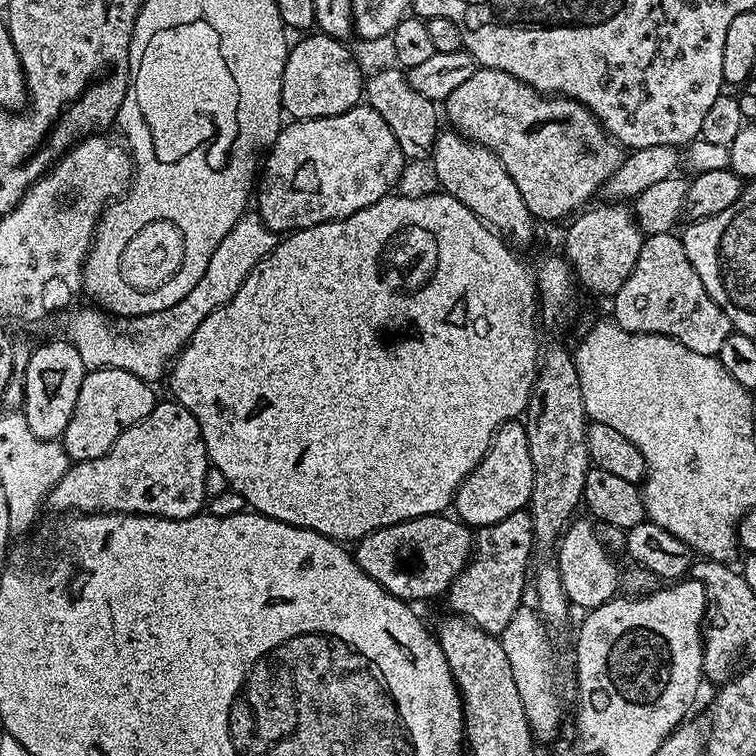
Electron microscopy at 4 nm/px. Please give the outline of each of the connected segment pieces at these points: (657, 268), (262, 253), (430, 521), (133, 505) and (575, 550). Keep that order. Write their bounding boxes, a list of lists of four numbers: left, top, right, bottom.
[[611,232,734,356],[70,214,277,382],[354,514,474,602],[46,402,210,520],[554,519,620,610]]

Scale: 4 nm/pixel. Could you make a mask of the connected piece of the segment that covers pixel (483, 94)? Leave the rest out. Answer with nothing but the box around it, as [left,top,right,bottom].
[442,67,626,221]

